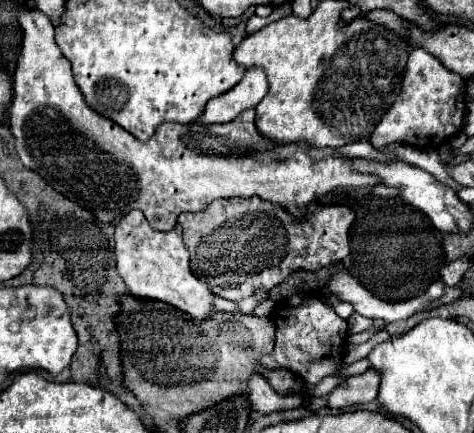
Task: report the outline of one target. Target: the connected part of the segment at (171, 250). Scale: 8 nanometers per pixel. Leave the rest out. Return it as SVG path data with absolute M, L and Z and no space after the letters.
M132 210L116 224L114 242L116 242L114 252L116 252L118 276L126 282L132 294L150 300L162 300L186 312L192 318L202 318L214 310L210 302L212 292L208 292L206 284L196 280L190 272L188 266L190 256L188 250L184 248L182 230L178 224L170 232L158 232L150 228L140 210Z

